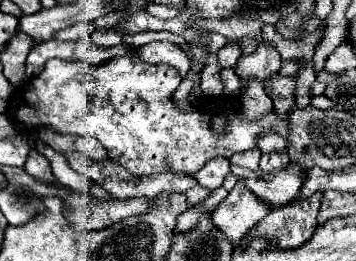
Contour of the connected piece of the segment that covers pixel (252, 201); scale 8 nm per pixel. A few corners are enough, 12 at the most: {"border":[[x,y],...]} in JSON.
{"border":[[240,178],[210,214],[218,232],[238,242],[268,214]]}

